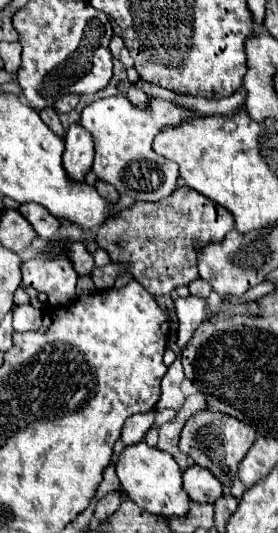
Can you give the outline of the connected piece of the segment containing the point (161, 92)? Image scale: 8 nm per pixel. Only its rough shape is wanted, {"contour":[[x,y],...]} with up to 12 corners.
{"contour":[[142,80],[134,86],[198,116],[230,116],[244,106],[244,92],[224,100],[180,96]]}

